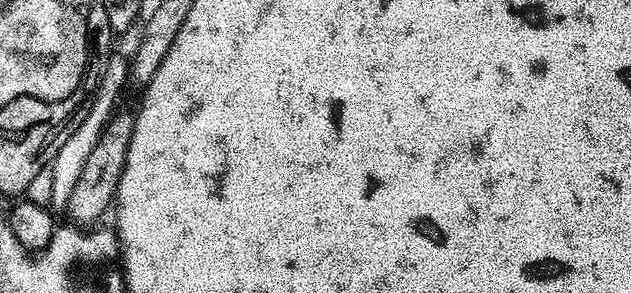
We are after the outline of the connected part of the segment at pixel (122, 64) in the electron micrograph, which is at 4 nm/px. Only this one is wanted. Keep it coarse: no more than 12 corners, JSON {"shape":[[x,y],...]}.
{"shape":[[111,53],[89,114],[52,160],[50,202],[67,209],[82,169],[130,78]]}

